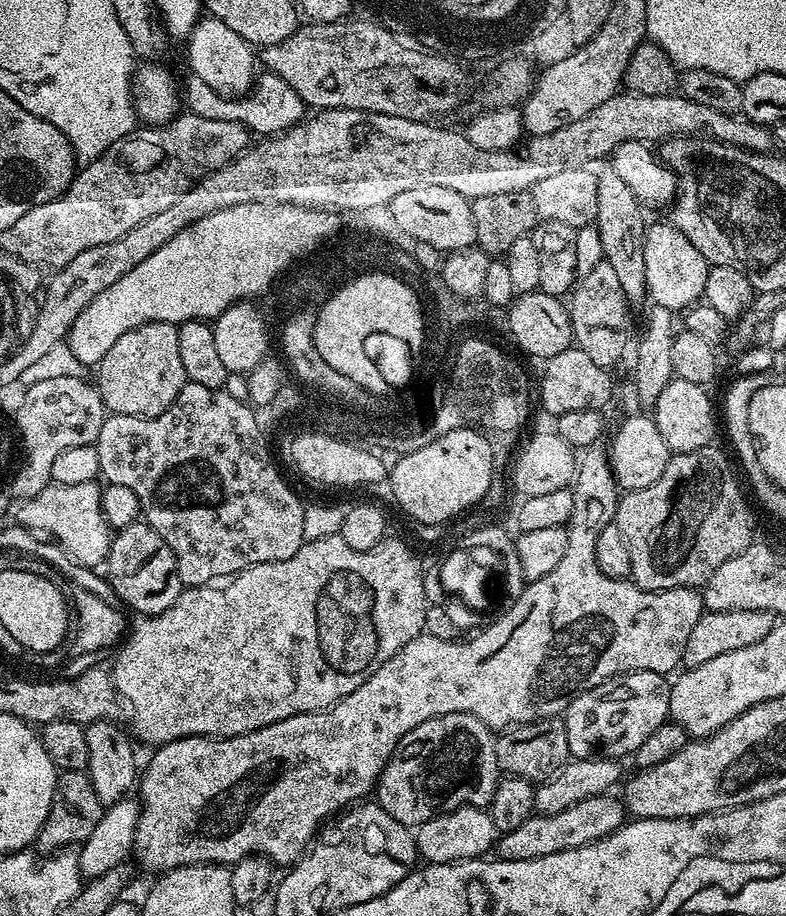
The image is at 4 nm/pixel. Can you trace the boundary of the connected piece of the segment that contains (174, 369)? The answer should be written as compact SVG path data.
M146 322L134 330L126 330L99 362L94 383L100 389L105 409L113 416L157 416L178 398L185 384L182 353L178 351L178 327L166 322Z

